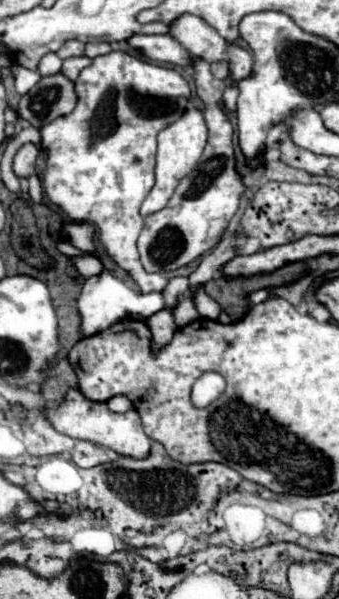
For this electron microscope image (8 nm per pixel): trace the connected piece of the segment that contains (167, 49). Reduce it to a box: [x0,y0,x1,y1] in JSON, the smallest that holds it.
[129,35,193,67]

